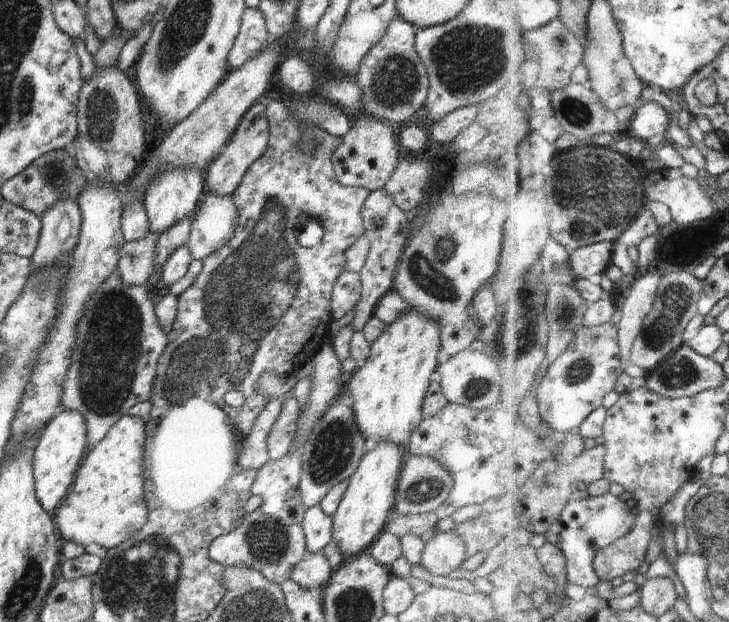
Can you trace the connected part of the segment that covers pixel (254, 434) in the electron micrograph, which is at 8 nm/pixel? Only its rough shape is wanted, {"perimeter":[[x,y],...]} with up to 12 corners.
{"perimeter":[[291,393],[270,400],[241,444],[237,464],[259,470],[270,461],[268,434]]}

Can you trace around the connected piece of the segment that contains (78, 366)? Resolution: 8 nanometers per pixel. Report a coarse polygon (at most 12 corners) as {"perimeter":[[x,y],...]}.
{"perimeter":[[115,269],[84,304],[60,404],[99,444],[168,345]]}

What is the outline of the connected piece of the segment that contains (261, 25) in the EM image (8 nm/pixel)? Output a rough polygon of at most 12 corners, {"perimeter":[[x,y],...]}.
{"perimeter":[[246,7],[228,54],[230,69],[256,58],[269,39],[262,12]]}

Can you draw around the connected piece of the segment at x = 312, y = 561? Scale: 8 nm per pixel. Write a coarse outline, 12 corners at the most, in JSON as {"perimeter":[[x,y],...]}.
{"perimeter":[[322,551],[304,552],[291,580],[314,592],[328,584],[330,562]]}

